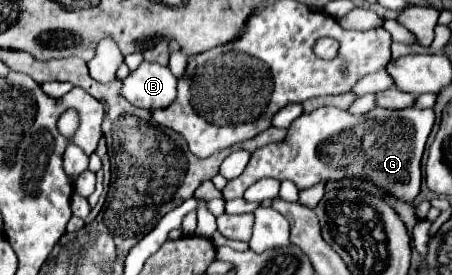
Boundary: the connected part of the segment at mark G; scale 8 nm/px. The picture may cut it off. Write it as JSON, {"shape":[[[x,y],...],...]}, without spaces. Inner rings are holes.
{"shape":[[[320,107],[312,113],[302,113],[290,125],[284,141],[270,143],[252,153],[244,173],[226,185],[222,195],[226,201],[238,199],[252,183],[264,177],[274,177],[278,181],[288,179],[298,189],[308,189],[320,181],[328,183],[342,179],[360,179],[376,185],[386,195],[392,195],[412,205],[420,195],[422,183],[420,163],[432,125],[434,125],[432,109],[412,109],[412,107],[400,111],[376,107],[362,117],[360,115],[354,117],[348,111],[332,107]],[[330,119],[332,119],[332,137],[328,137],[330,141],[326,143],[332,143],[332,149],[328,147],[324,149],[324,145],[320,145],[324,143],[320,131],[326,123],[330,123]]]}

